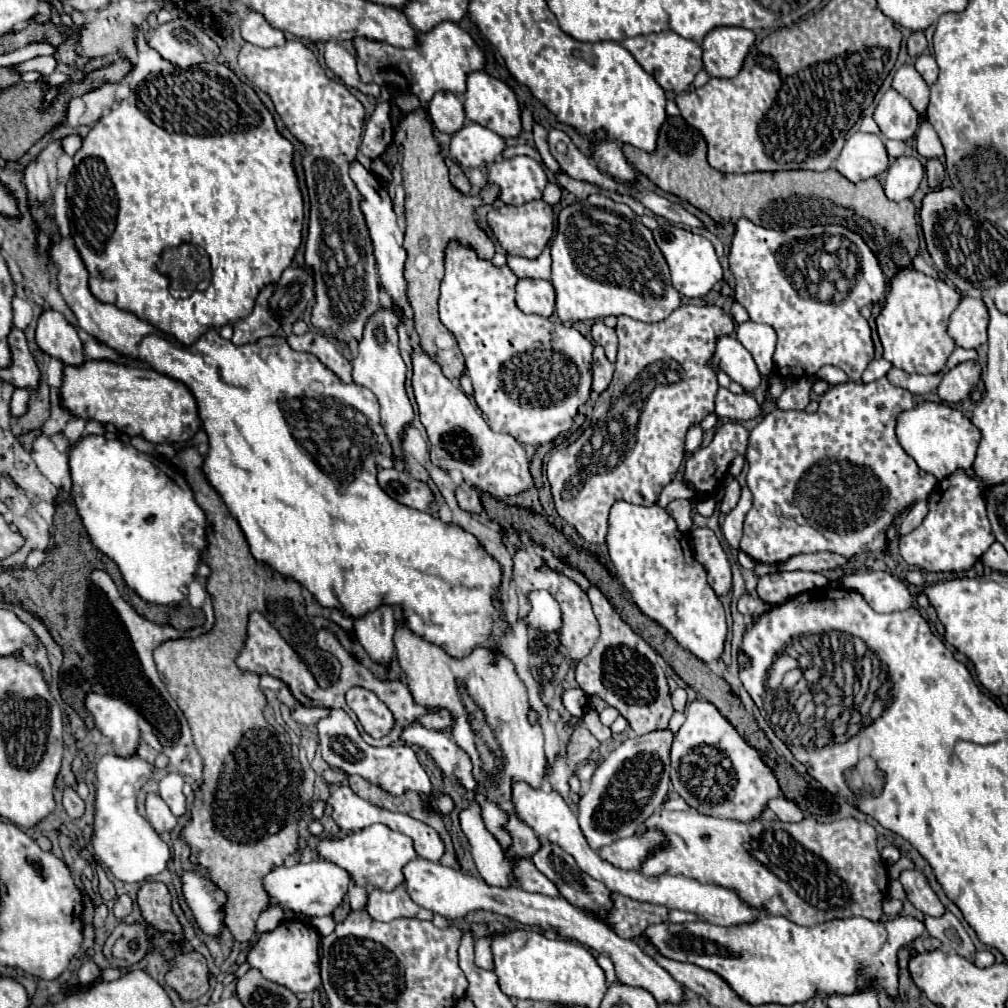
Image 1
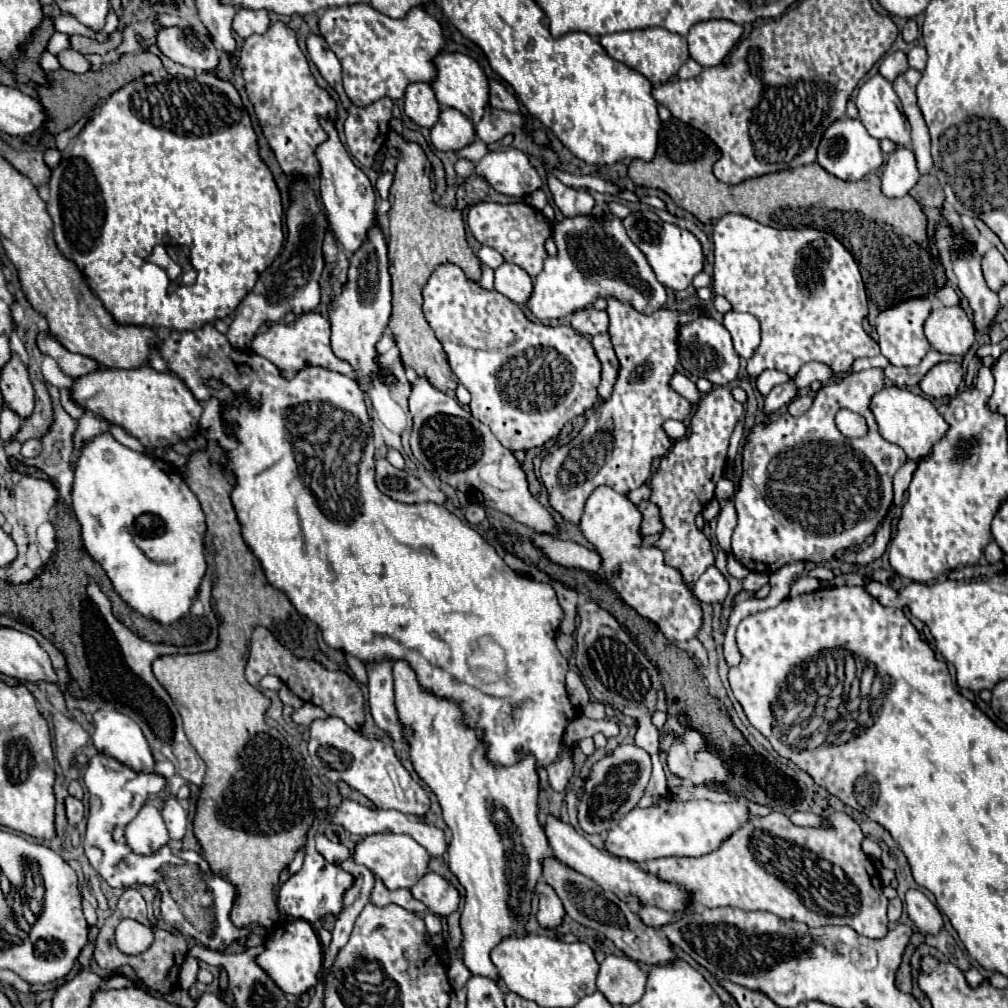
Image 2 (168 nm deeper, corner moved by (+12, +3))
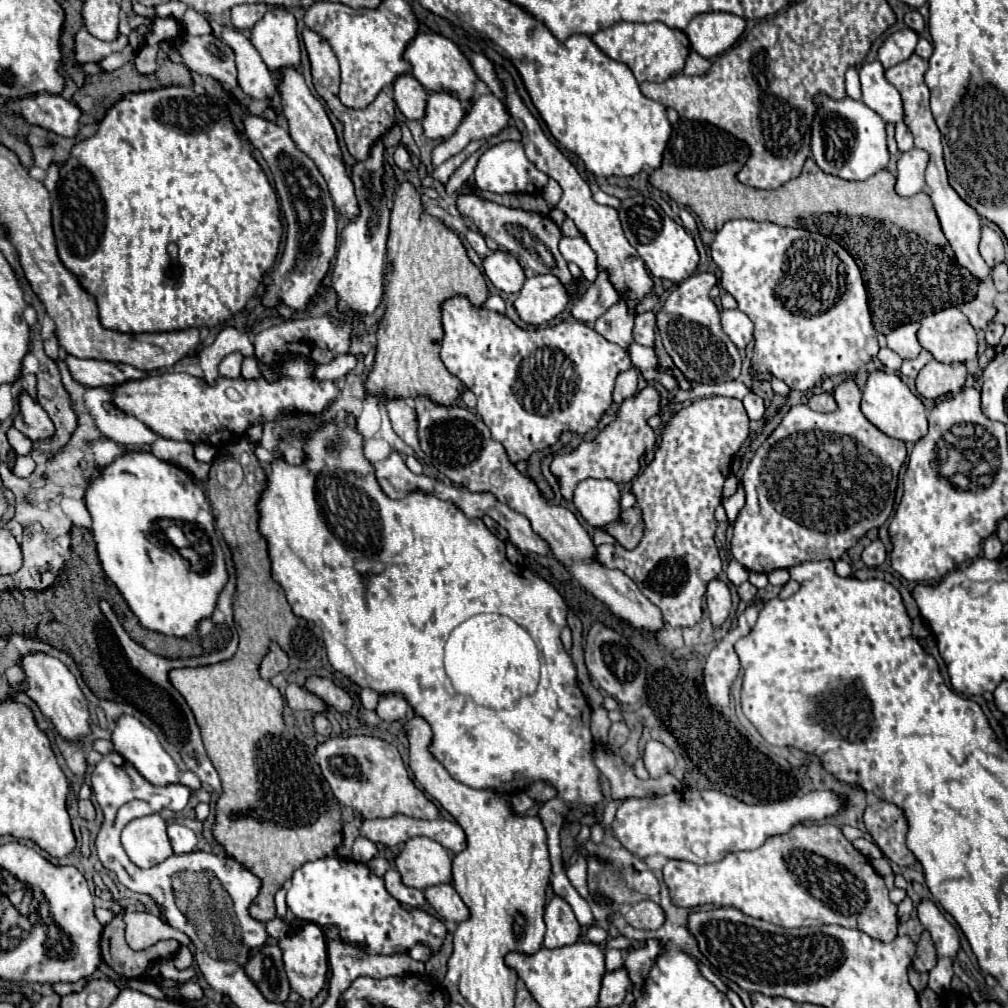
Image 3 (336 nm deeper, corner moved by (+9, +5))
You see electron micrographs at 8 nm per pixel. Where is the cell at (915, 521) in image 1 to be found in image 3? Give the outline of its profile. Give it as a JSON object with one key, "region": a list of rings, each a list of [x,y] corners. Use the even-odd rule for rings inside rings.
{"region":[[[872,541],[864,551],[862,551],[862,561],[868,565],[868,567],[876,567],[876,565],[882,565],[886,559],[886,549],[882,545],[882,541]]]}

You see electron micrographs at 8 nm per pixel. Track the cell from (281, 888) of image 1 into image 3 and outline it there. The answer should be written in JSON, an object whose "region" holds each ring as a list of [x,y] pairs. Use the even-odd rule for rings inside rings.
{"region":[[[322,857],[318,861],[304,863],[294,871],[288,893],[288,909],[302,921],[314,925],[334,925],[340,931],[340,939],[368,955],[394,955],[410,951],[422,943],[438,953],[448,933],[446,925],[428,915],[426,911],[412,907],[404,909],[384,887],[384,879],[374,875],[364,863],[344,861],[338,857]]]}

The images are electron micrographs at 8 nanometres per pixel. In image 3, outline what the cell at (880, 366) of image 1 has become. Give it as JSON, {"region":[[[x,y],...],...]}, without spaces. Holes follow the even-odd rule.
{"region":[[[880,349],[878,359],[884,363],[884,367],[886,367],[888,371],[898,371],[900,365],[902,365],[902,359],[900,359],[894,351],[890,351],[890,349]]]}

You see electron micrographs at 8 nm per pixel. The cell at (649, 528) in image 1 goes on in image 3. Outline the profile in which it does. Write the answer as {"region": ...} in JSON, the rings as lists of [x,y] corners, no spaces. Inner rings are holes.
{"region":[[[584,479],[576,485],[574,507],[592,527],[606,527],[620,515],[620,491],[610,479]]]}

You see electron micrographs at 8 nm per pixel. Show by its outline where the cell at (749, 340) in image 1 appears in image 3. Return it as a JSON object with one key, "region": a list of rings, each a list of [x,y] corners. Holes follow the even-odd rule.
{"region":[[[730,309],[730,311],[722,311],[722,327],[724,333],[732,339],[732,343],[738,349],[744,349],[748,345],[748,341],[752,339],[752,321],[746,317],[746,313],[742,313],[740,309]]]}

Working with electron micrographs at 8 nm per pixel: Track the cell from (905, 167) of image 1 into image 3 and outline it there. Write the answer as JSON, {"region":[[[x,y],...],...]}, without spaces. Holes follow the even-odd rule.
{"region":[[[910,149],[902,153],[898,161],[898,183],[896,193],[902,197],[916,195],[924,189],[924,171],[928,165],[928,153],[924,149]]]}

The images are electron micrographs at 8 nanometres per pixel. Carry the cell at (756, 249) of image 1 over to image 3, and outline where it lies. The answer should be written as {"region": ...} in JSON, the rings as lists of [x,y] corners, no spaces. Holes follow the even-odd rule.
{"region":[[[736,219],[728,221],[716,233],[710,251],[714,253],[714,263],[722,269],[722,287],[738,301],[738,309],[754,323],[756,345],[752,353],[752,367],[756,373],[772,371],[774,377],[782,379],[790,389],[808,391],[824,377],[856,373],[878,355],[878,333],[872,325],[862,273],[854,259],[836,241],[820,233],[780,227],[770,221],[756,223]]]}

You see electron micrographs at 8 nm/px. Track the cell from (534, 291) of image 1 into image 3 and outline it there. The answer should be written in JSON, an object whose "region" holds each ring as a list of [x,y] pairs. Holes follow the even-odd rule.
{"region":[[[492,251],[482,259],[482,271],[498,291],[518,293],[524,285],[524,273],[518,261],[504,251]]]}

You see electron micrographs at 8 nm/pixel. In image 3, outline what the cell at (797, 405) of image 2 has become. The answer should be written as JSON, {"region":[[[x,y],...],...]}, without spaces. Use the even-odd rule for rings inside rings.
{"region":[[[822,393],[822,395],[812,395],[808,401],[808,407],[814,411],[830,411],[830,409],[834,409],[834,403],[830,403],[828,393]]]}

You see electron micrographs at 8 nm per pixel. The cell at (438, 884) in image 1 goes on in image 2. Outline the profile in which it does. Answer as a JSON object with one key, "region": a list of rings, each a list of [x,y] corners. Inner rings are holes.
{"region":[[[427,871],[409,891],[417,901],[425,903],[431,913],[441,917],[447,917],[457,911],[461,903],[459,891],[447,879],[433,871]]]}

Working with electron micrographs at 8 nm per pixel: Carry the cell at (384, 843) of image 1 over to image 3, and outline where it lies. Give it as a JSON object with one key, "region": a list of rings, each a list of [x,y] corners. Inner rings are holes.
{"region":[[[428,837],[408,839],[396,857],[396,869],[402,875],[402,883],[408,887],[426,889],[452,883],[450,853]]]}

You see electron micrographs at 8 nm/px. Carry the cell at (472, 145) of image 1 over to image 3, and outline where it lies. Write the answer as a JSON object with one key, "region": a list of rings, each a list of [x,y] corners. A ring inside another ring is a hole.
{"region":[[[432,91],[426,99],[426,111],[422,117],[424,135],[430,139],[446,139],[464,119],[462,103],[446,93],[446,91]]]}

